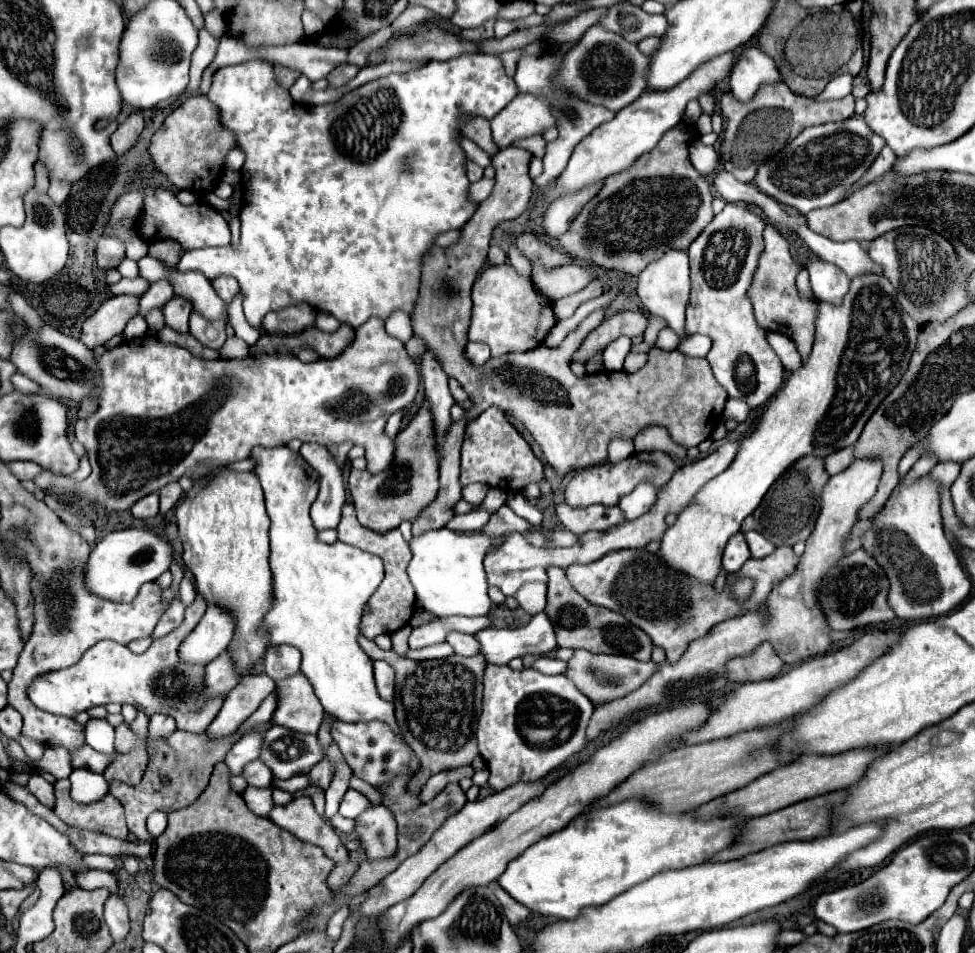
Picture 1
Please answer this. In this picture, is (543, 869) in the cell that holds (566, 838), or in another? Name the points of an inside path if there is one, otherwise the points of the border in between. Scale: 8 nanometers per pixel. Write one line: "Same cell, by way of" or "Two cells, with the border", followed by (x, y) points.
Same cell, by way of (557, 854)

